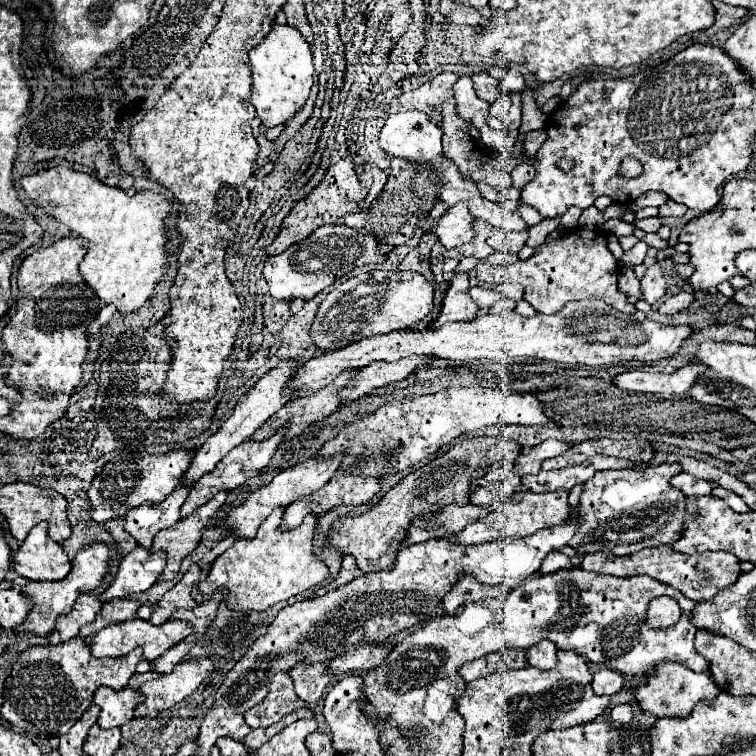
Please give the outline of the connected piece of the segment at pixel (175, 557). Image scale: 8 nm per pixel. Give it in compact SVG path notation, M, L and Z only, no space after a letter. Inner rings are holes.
M223 491L223 493L215 495L211 501L197 507L189 517L179 521L175 527L169 527L169 529L161 531L153 539L151 547L153 549L163 549L167 553L167 565L165 565L165 571L159 577L159 581L169 581L169 579L177 577L181 561L201 543L203 531L207 529L213 515L221 509L221 505L225 503L229 493L231 491Z

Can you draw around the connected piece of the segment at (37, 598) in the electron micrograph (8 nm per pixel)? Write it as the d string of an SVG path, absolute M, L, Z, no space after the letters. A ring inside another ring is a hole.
M91 543L91 545L81 547L77 551L77 555L75 555L75 559L73 559L71 565L73 567L71 567L69 575L65 579L61 579L61 581L55 581L55 583L37 583L37 581L31 581L31 583L27 583L21 589L23 595L29 595L33 599L33 609L29 611L25 623L21 627L17 627L19 633L21 631L31 631L35 635L47 635L47 633L51 633L55 629L55 625L53 625L55 619L59 615L69 613L71 607L73 607L73 603L77 601L77 597L81 593L95 591L101 585L107 569L109 569L109 545L107 543Z

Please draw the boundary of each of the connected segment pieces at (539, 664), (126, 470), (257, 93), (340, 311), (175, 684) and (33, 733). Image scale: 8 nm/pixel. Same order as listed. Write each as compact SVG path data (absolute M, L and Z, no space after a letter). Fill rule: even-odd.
M545 639L527 651L527 661L537 669L553 669L557 665L557 647Z
M173 449L167 453L147 455L139 461L131 461L131 463L127 459L117 459L117 461L105 463L103 471L99 475L95 475L91 489L87 491L89 501L91 501L89 507L91 507L93 521L105 523L109 519L123 517L129 509L139 507L143 503L161 503L183 481L183 475L189 469L193 455L195 455L195 451L189 451L189 449Z
M275 23L269 35L249 51L249 61L253 77L251 103L257 109L257 117L261 117L265 127L287 123L305 105L313 85L313 57L309 43L295 27Z
M365 271L327 293L311 327L313 343L319 351L335 351L371 335L411 327L433 311L433 293L433 283L415 271Z
M195 657L177 663L173 673L159 675L157 679L143 683L139 691L145 695L145 701L135 709L135 717L155 717L163 709L169 709L175 703L183 701L211 671L213 661L209 657Z
M73 637L61 645L39 645L29 649L19 653L9 677L5 679L1 715L25 731L33 741L41 741L43 737L49 739L51 735L65 735L91 705L95 689L101 685L107 685L115 691L123 689L143 657L141 649L135 649L125 657L97 659L91 655L87 639L81 637ZM29 649L37 651L33 651L29 657ZM59 659L61 663L55 663Z

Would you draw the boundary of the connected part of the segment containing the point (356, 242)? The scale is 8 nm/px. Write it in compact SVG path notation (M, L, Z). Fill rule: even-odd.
M323 225L315 229L305 241L291 245L287 251L269 257L265 261L265 281L269 285L273 299L313 299L319 291L333 285L337 279L345 277L355 267L363 267L367 263L383 263L385 255L381 245L371 237L363 235L345 225Z

